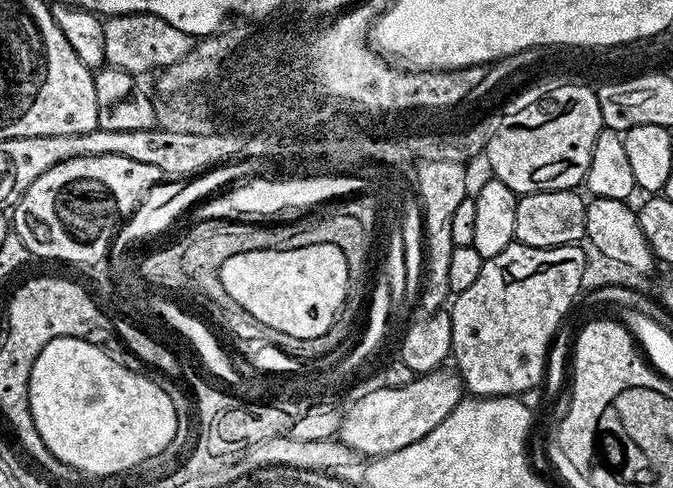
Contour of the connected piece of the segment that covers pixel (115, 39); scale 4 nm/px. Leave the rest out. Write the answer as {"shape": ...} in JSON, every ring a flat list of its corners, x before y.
{"shape":[[148,12,138,14,122,14,110,16,104,20,104,33,106,34,107,63,131,74,138,72,152,72,173,66,174,62,185,58,194,45,194,37,178,30,178,26,170,26,157,16]]}

